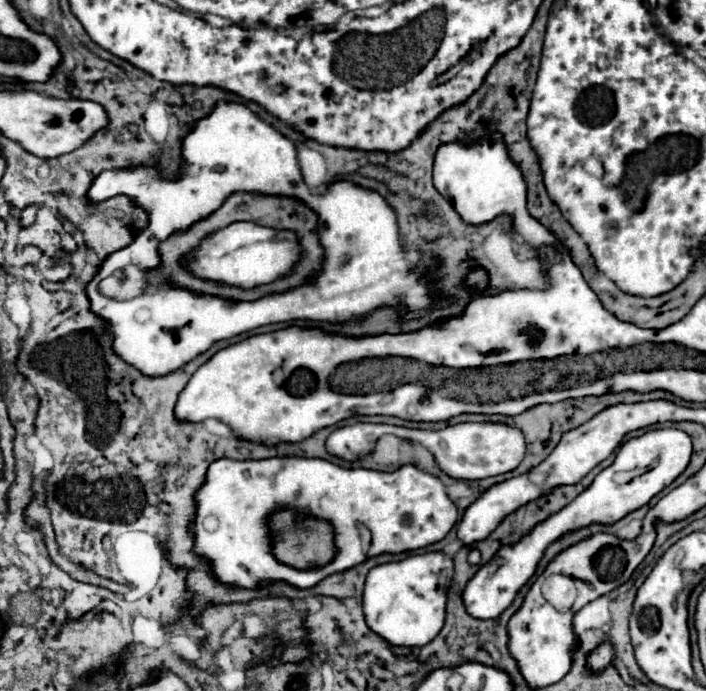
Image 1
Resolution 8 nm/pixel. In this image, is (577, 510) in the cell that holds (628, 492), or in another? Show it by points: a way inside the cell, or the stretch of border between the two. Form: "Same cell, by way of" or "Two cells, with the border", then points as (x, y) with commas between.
Same cell, by way of (602, 498)

